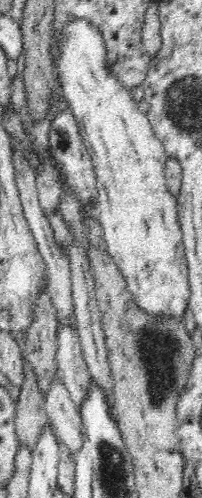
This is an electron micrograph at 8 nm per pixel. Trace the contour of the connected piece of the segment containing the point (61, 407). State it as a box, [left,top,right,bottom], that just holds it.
[45,374,82,452]

